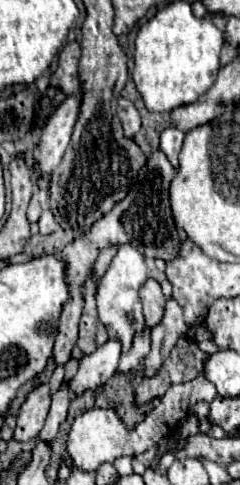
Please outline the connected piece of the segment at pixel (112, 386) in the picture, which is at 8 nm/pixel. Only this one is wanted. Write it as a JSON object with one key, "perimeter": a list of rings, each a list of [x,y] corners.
{"perimeter":[[[117,372],[105,386],[95,390],[95,406],[113,408],[127,428],[135,428],[153,410],[155,402],[137,408],[133,404],[133,372],[129,374]]]}

